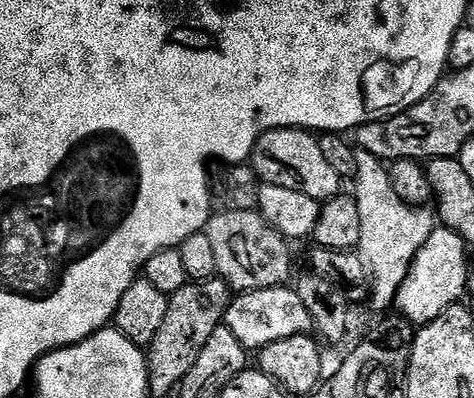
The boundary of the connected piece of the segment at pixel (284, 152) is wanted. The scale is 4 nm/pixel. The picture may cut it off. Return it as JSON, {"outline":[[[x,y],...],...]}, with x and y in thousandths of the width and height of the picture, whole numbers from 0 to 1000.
{"outline":[[[631,319],[576,324],[546,344],[538,362],[530,417],[553,462],[589,465],[597,475],[618,475],[643,485],[671,505],[692,505],[722,487],[724,452],[711,437],[705,402],[677,372],[677,359],[658,329],[637,329]]]}

